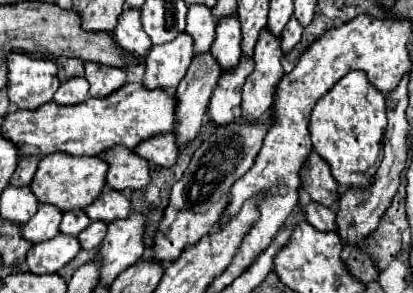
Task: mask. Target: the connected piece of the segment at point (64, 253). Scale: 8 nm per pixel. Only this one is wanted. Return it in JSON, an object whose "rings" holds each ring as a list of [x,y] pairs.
{"rings":[[[57,234],[57,238],[51,238],[49,242],[33,244],[27,252],[29,272],[53,274],[69,264],[79,254],[79,250],[79,240],[71,234]]]}

